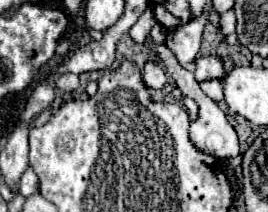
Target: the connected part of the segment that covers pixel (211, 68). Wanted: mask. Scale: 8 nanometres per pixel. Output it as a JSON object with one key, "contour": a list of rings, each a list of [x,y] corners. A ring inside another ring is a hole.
{"contour":[[[202,55],[196,59],[196,71],[194,77],[196,81],[206,81],[206,79],[222,79],[226,69],[222,65],[224,57],[218,55]]]}

